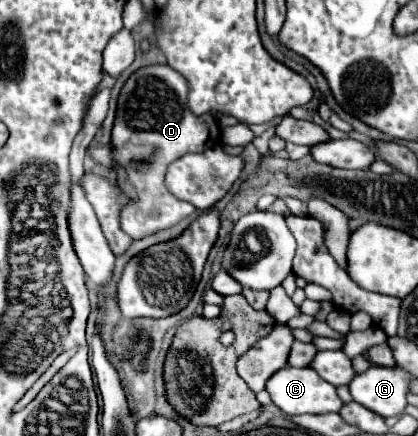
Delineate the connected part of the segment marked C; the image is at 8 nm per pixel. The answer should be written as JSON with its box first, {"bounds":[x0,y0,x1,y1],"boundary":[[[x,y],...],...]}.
{"bounds":[265,368,343,414],"boundary":[[[281,368],[267,380],[265,390],[271,394],[273,404],[285,414],[331,414],[339,412],[343,404],[335,386],[325,382],[313,368]]]}

